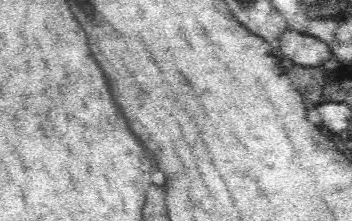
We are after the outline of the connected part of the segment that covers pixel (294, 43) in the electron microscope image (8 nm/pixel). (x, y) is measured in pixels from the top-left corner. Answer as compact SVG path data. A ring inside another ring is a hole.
M290 28L280 37L276 52L298 66L320 66L333 55L326 42Z

